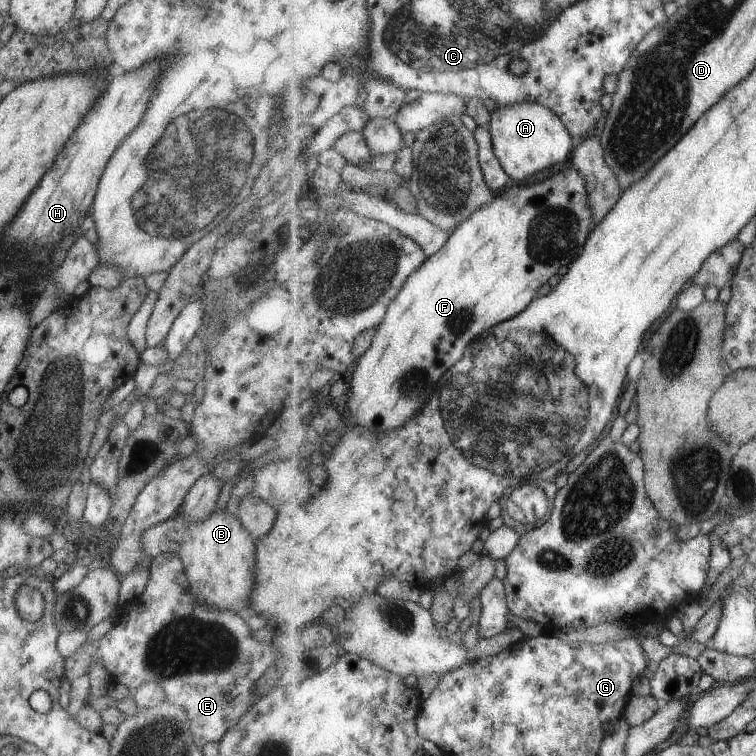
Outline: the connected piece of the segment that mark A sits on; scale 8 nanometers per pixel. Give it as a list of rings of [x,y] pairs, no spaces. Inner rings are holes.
[[[523,101],[498,105],[491,112],[489,129],[494,151],[512,184],[525,184],[545,174],[555,172],[553,166],[566,165],[577,144],[561,117],[548,106],[538,102]]]

